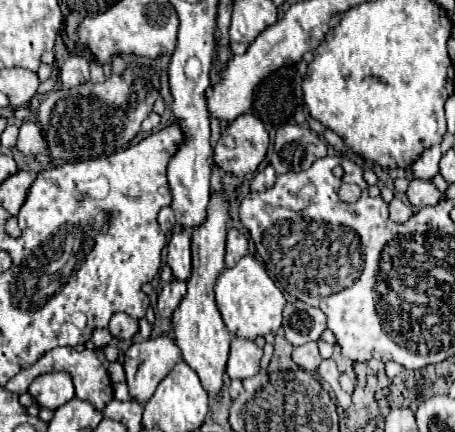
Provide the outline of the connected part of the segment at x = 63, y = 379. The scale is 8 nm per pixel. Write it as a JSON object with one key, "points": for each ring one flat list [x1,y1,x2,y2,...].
{"points":[[66,372,42,374,30,384,28,394,34,398,34,402,40,408,56,410,58,406,74,398,74,384]]}

